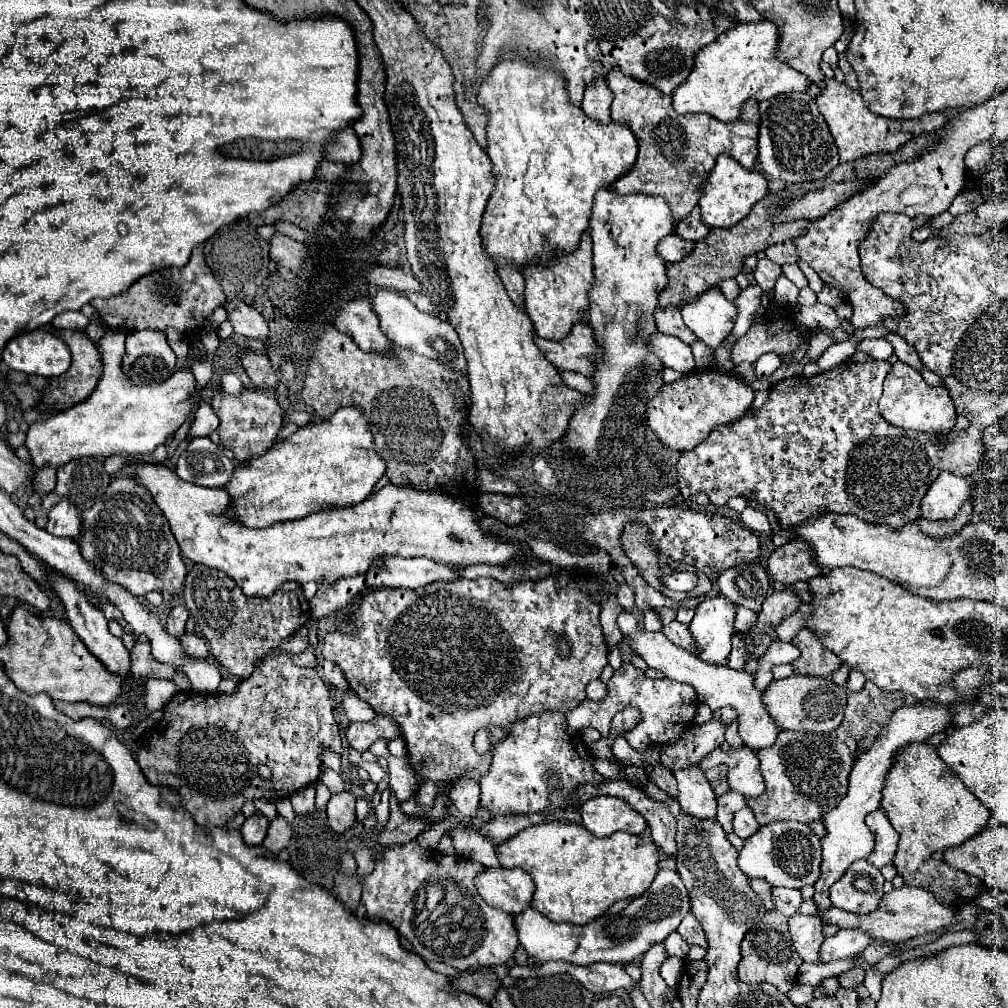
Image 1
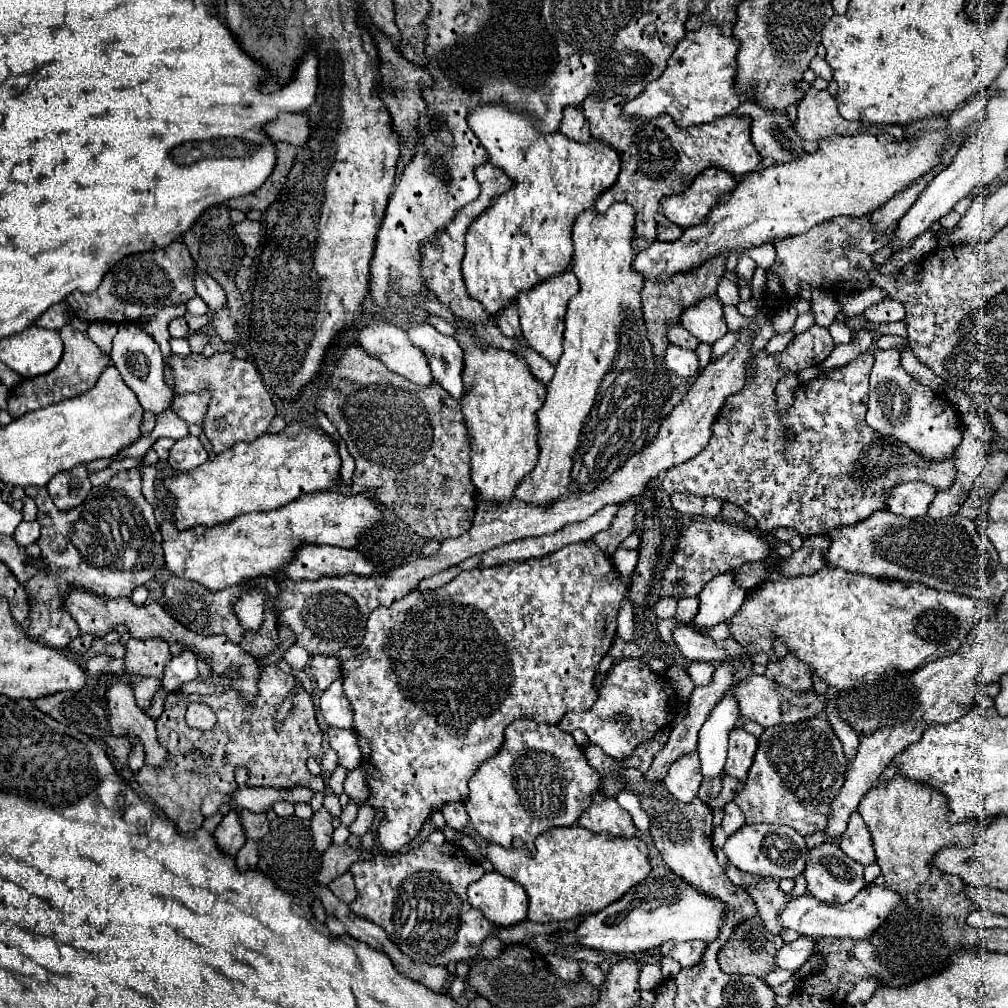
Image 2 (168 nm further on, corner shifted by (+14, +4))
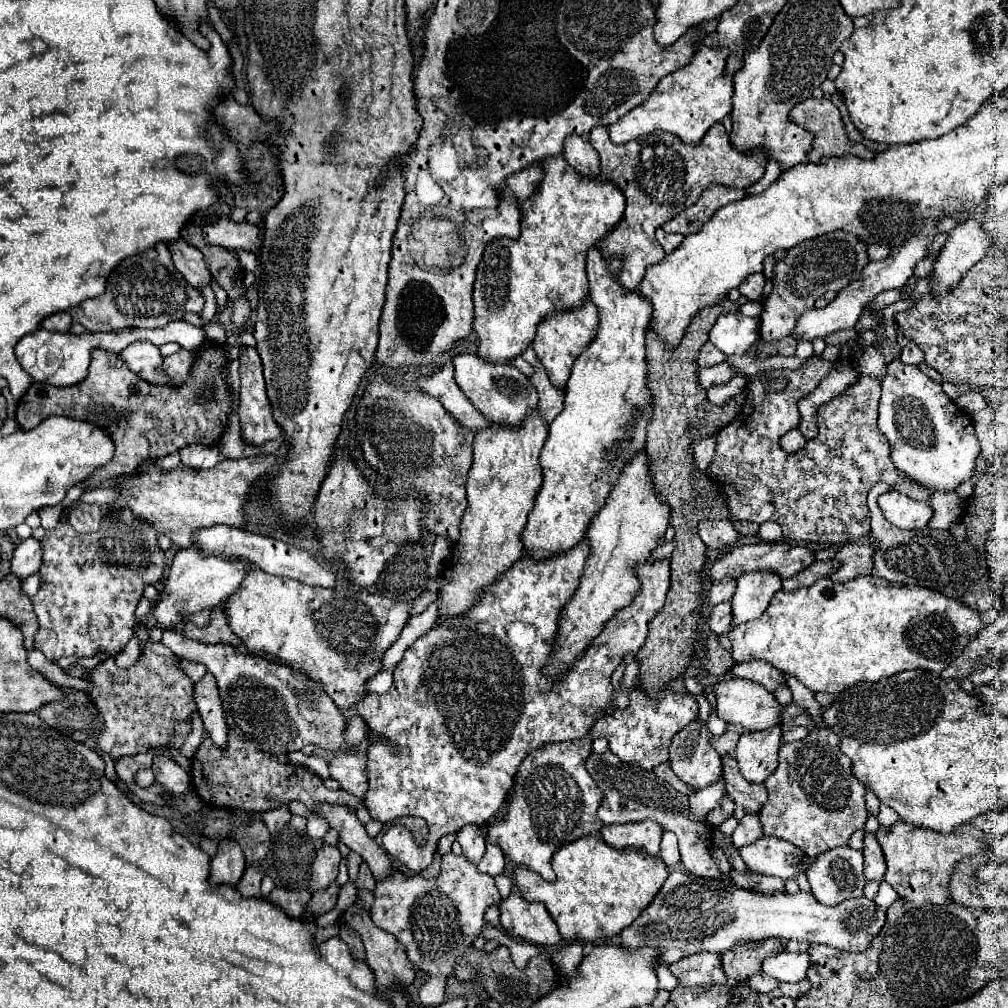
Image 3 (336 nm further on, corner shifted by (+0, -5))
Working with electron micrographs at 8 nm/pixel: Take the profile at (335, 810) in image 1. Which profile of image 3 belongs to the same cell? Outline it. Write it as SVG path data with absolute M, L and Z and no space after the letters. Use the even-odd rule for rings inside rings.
M323 845L317 851L317 857L313 861L313 877L309 883L311 893L327 889L335 881L335 877L339 873L339 861L341 861L341 853L337 847Z

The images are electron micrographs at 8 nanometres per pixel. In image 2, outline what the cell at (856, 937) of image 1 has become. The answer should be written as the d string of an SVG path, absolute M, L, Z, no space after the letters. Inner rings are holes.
M801 936L801 938L797 938L795 942L785 944L785 946L777 952L777 956L775 956L777 966L795 972L795 970L797 970L801 964L805 964L805 962L809 960L809 956L815 952L817 940L819 940L819 938L813 938L813 936Z

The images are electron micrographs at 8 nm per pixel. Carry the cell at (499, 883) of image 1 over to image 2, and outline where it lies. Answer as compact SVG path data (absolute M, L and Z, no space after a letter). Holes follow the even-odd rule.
M487 872L481 880L467 888L469 902L481 910L485 918L501 926L513 926L527 918L527 894L515 880L499 872Z

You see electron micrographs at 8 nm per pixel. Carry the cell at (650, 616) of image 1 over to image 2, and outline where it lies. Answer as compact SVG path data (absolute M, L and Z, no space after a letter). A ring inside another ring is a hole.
M661 598L653 606L653 614L657 618L669 618L669 616L675 616L675 608L677 608L677 600L675 598Z

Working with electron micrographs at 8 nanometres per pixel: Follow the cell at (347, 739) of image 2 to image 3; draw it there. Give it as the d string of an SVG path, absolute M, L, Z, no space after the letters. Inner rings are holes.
M335 755L329 761L329 773L339 783L339 789L363 799L367 791L367 771L363 767L365 755Z

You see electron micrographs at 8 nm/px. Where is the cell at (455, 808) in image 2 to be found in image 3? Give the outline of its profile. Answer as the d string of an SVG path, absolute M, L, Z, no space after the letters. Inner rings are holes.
M467 825L457 833L457 841L463 847L463 855L471 863L479 863L483 853L485 853L485 839L479 835L479 827Z

